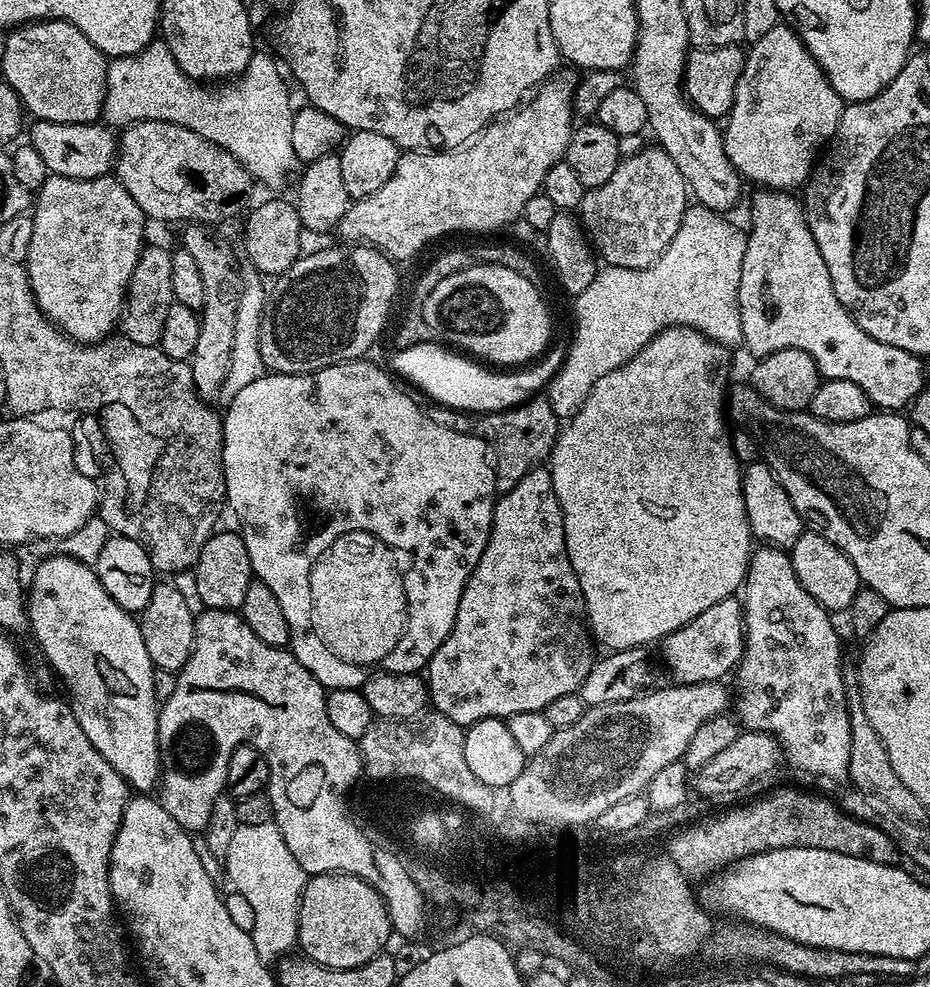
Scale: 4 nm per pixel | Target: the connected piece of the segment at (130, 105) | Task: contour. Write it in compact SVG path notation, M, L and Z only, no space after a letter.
M153 39L138 54L117 56L108 60L103 119L112 126L127 126L143 120L174 122L178 126L186 126L194 130L194 134L214 142L219 148L225 148L231 156L238 158L238 162L253 181L261 180L268 188L280 188L291 178L292 171L294 176L298 161L288 125L288 96L284 93L284 80L280 77L279 66L276 65L277 57L273 56L268 52L253 51L250 62L246 62L246 68L239 76L219 86L205 86L199 80L192 80L178 66L178 62L174 62L174 54L170 54L170 46L166 46L163 39Z

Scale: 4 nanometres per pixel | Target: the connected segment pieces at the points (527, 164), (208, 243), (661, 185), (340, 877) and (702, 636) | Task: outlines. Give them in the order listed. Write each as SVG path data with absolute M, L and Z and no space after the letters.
M556 79L545 80L523 107L507 118L489 124L467 146L451 150L405 151L390 182L386 182L382 190L374 190L374 194L349 203L348 213L338 225L338 233L344 239L341 241L370 244L393 261L401 262L410 259L419 248L426 247L439 236L448 236L451 232L492 232L495 228L504 228L515 220L519 221L526 202L543 189L546 170L563 161L564 151L572 137L574 84L571 79Z
M188 226L184 232L184 244L182 244L183 251L186 251L194 257L194 262L198 266L198 270L202 273L202 288L204 290L204 306L202 309L202 319L200 321L200 329L198 330L198 346L194 346L194 354L191 358L192 373L194 374L194 386L196 387L196 393L198 393L206 402L215 401L215 396L219 394L220 387L224 384L224 379L228 376L228 371L232 368L232 347L235 346L236 340L238 340L238 333L234 330L234 318L238 314L238 302L240 301L240 289L242 287L242 272L236 269L236 260L232 257L232 252L223 244L220 240L215 240L210 233L207 232L207 227L204 226Z
M645 146L633 156L623 157L618 170L602 186L585 191L578 220L595 255L605 265L644 269L670 246L689 207L688 183L674 166L674 158L662 147Z
M328 872L325 876L311 877L304 885L300 899L298 934L299 951L315 964L321 964L324 968L357 968L385 951L384 943L388 936L393 935L393 930L384 899L366 881L357 876Z
M729 598L722 602L714 602L714 606L710 606L710 610L702 610L702 614L698 614L698 618L686 622L686 626L665 636L662 647L664 647L665 660L663 663L666 668L666 663L668 663L668 668L672 671L673 681L676 684L705 684L711 680L723 681L725 679L723 676L728 671L729 675L739 665L740 656L744 652L744 609L741 601Z

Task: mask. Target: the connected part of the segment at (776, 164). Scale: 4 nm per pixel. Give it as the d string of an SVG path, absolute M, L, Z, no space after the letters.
M781 22L747 49L742 78L738 78L738 90L734 94L734 106L726 117L728 125L722 128L726 154L741 177L745 181L753 180L761 189L799 189L812 175L822 149L836 132L845 107L845 101L824 76L818 62L800 40L800 35Z

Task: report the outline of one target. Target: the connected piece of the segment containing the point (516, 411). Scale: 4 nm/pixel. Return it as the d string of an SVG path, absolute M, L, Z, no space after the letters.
M547 398L525 400L503 412L487 413L481 420L484 421L481 424L479 421L478 432L490 445L494 457L497 493L509 492L531 468L543 465L551 457L558 435L558 421Z

